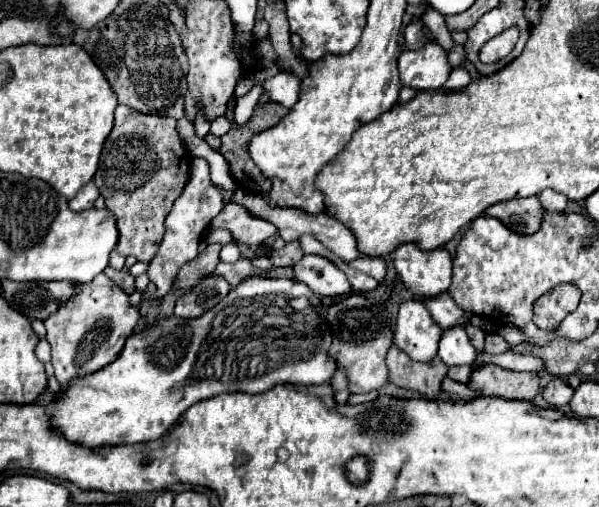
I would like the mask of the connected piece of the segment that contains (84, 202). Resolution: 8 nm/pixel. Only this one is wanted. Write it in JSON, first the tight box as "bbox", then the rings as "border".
{"bbox":[69,181,99,211],"border":[[[89,181],[85,187],[81,187],[81,191],[77,193],[77,197],[69,201],[69,207],[71,207],[73,211],[85,211],[85,209],[91,209],[97,197],[99,197],[99,191],[97,191],[95,183]]]}

